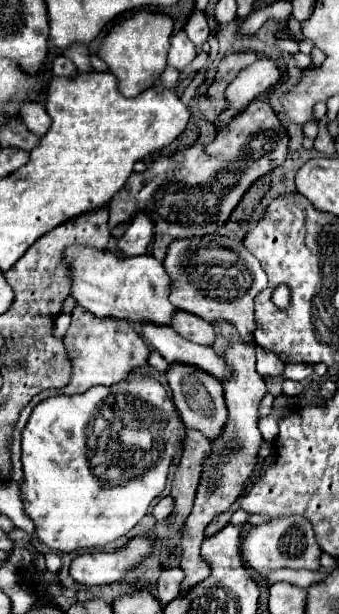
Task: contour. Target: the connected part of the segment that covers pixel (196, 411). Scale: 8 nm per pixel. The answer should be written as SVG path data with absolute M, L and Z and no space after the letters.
M179 362L169 364L169 368L165 370L165 378L167 378L167 384L173 392L175 408L179 410L185 426L203 432L209 440L219 436L219 428L223 428L223 420L227 418L227 408L223 404L223 386L221 386L221 382L215 376L207 374L205 370L201 370L197 366L179 364Z

